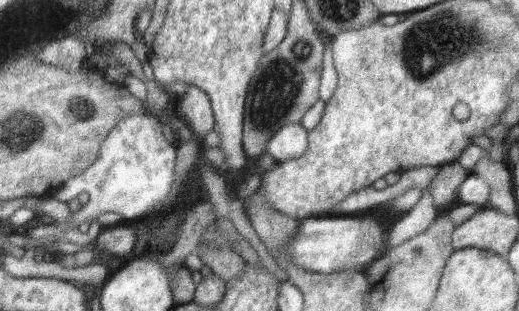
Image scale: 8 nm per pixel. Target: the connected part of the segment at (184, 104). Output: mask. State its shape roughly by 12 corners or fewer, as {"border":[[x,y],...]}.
{"border":[[189,84],[179,109],[198,142],[215,129],[212,103]]}

